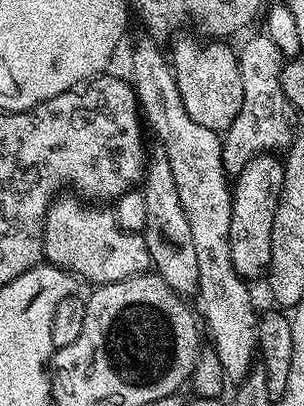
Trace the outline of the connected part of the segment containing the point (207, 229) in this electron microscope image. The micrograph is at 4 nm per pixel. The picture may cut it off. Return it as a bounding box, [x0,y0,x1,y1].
[131,35,259,383]

